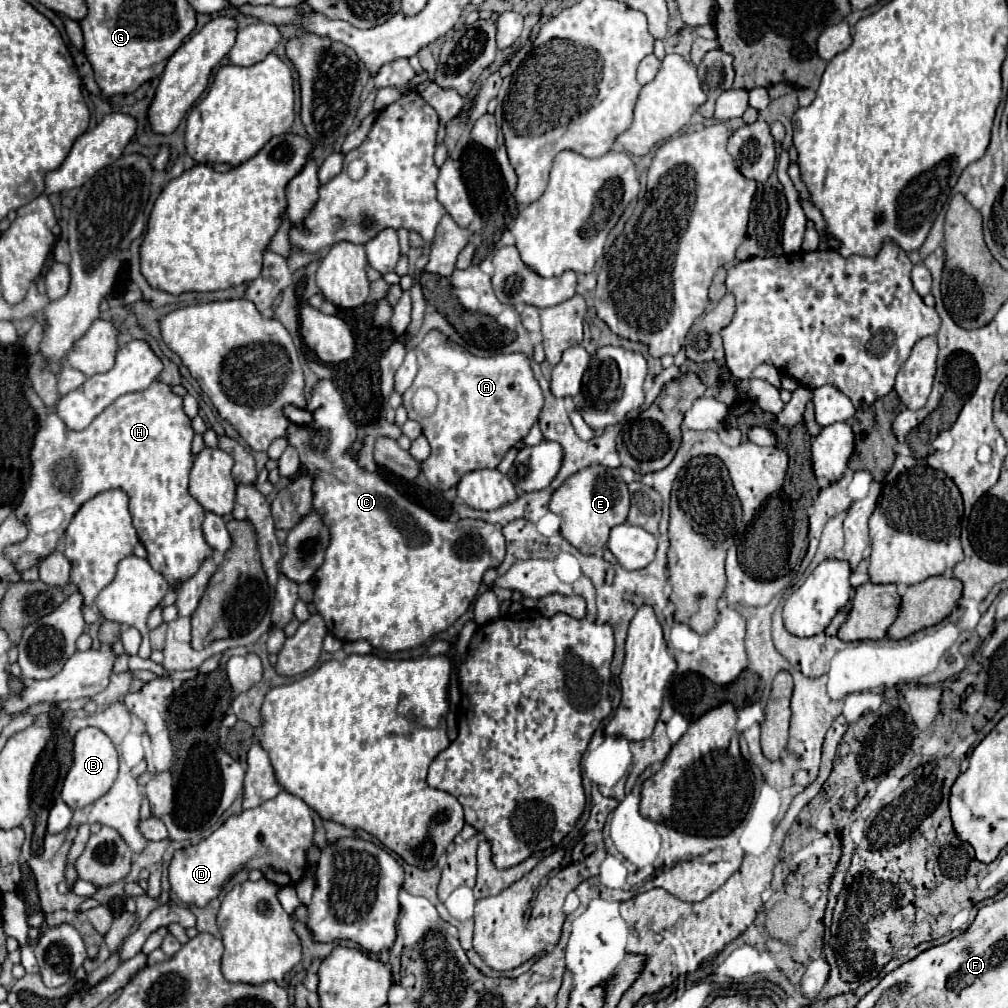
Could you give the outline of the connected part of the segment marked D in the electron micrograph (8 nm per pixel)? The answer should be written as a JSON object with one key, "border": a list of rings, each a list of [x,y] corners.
{"border":[[[281,791],[277,797],[265,801],[263,805],[255,809],[243,811],[241,815],[231,815],[215,833],[211,833],[201,843],[175,851],[171,865],[169,865],[170,891],[175,898],[187,905],[205,907],[211,899],[215,899],[221,893],[225,881],[229,881],[241,869],[259,869],[267,881],[279,887],[283,885],[295,887],[305,877],[305,871],[309,865],[307,853],[313,847],[313,835],[315,835],[315,825],[313,825],[311,809],[299,797],[287,791]]]}

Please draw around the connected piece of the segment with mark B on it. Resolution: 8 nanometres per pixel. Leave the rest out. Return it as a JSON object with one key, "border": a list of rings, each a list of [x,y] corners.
{"border":[[[85,727],[77,731],[75,735],[75,751],[73,751],[73,765],[65,777],[61,797],[71,809],[81,809],[93,801],[97,801],[101,795],[109,791],[117,777],[117,749],[113,741],[97,727]]]}

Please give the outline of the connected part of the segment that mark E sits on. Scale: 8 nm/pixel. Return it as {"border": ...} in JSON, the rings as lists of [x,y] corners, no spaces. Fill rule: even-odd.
{"border":[[[589,465],[577,471],[577,475],[571,475],[551,495],[549,509],[563,519],[561,535],[581,553],[593,555],[607,543],[611,527],[625,523],[629,513],[629,491],[625,481],[619,477],[617,469]]]}

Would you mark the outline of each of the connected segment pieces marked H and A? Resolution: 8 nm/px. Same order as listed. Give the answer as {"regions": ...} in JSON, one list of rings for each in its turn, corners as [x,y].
{"regions":[[[[153,381],[145,391],[127,393],[119,397],[83,431],[69,431],[55,413],[49,413],[43,427],[37,431],[33,439],[31,481],[23,495],[21,505],[17,507],[19,517],[29,527],[29,535],[23,543],[5,549],[13,565],[17,569],[33,567],[37,559],[51,555],[57,547],[59,537],[65,533],[71,517],[79,511],[79,507],[85,501],[93,499],[103,491],[121,489],[129,497],[129,511],[133,517],[133,525],[137,529],[139,541],[145,545],[149,553],[151,567],[159,571],[169,583],[173,581],[181,583],[191,575],[195,575],[201,561],[209,557],[213,549],[205,543],[201,531],[205,509],[189,493],[189,471],[193,467],[191,441],[195,433],[191,429],[191,419],[183,413],[181,403],[183,399],[179,395],[173,395],[169,391],[169,385]]],[[[431,331],[417,345],[419,373],[403,395],[403,407],[409,419],[415,419],[423,427],[423,435],[431,445],[431,455],[421,463],[421,469],[431,485],[441,491],[455,487],[463,473],[475,469],[495,469],[503,455],[529,433],[529,429],[539,421],[543,409],[543,393],[531,371],[529,357],[525,353],[501,353],[493,357],[475,357],[459,345],[453,345],[439,331]]]]}

